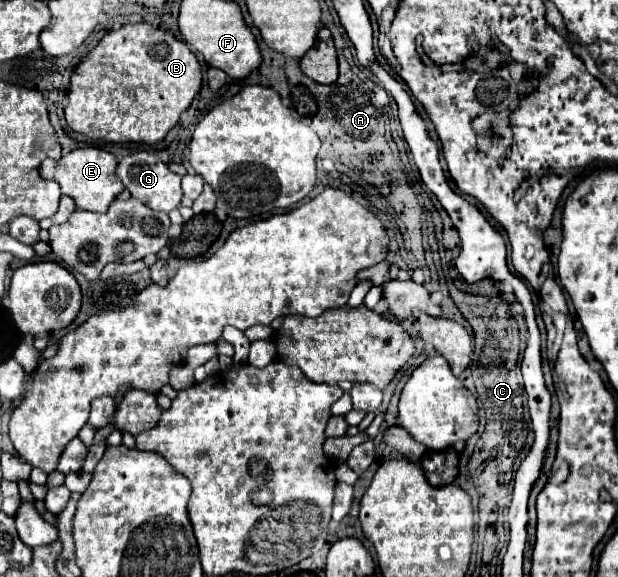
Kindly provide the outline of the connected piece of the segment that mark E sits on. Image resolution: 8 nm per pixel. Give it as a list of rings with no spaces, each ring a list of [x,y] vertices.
[[[88,145],[77,148],[77,150],[71,150],[69,154],[65,154],[57,162],[55,160],[43,160],[39,166],[39,174],[45,180],[59,182],[63,194],[73,198],[77,208],[89,210],[89,212],[105,212],[109,208],[109,204],[117,198],[117,194],[121,194],[125,188],[119,182],[115,168],[117,168],[117,160],[113,154]]]

